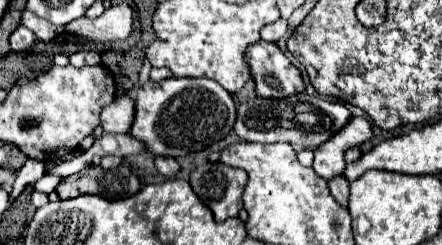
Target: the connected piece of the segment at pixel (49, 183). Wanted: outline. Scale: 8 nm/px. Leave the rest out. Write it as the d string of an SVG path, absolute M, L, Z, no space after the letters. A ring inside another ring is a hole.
M45 174L39 182L35 182L35 184L33 184L33 188L35 188L37 192L45 192L45 194L49 194L49 192L53 192L53 190L55 190L55 186L57 186L57 182L59 182L59 180L61 180L59 176Z

